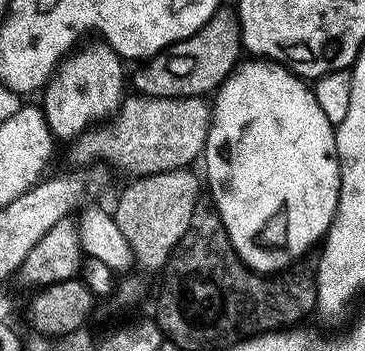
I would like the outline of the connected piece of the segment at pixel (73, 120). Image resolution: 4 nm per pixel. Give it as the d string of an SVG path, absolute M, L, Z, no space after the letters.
M84 44L78 51L72 53L60 65L59 72L45 90L47 98L41 101L41 107L47 115L51 132L60 142L74 142L92 127L106 122L106 117L114 118L125 100L123 93L125 62L111 50L110 45L98 44Z

